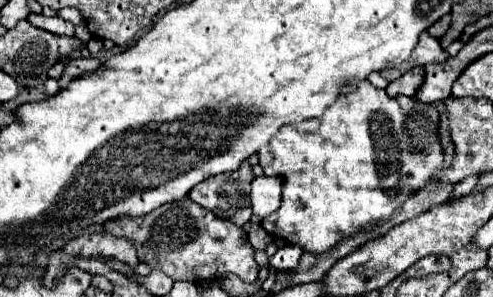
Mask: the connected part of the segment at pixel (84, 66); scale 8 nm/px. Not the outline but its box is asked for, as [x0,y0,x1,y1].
[59,58,99,88]

